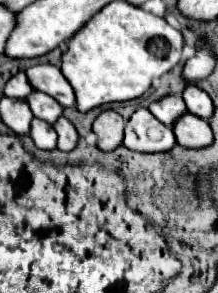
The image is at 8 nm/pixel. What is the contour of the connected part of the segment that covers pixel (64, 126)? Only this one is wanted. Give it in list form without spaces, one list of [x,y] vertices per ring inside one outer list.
[[[60,117],[52,127],[58,133],[58,149],[60,151],[72,151],[76,147],[76,143],[78,143],[76,127],[66,117]]]

